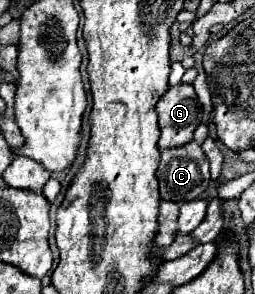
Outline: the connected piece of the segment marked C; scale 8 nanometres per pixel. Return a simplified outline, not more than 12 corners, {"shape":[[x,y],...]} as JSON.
{"shape":[[196,142],[160,150],[162,200],[190,202],[210,184]]}

